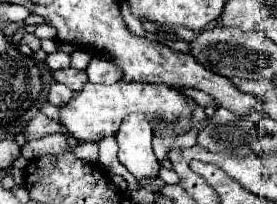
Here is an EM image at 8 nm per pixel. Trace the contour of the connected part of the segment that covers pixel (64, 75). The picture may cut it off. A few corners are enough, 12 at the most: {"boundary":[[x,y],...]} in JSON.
{"boundary":[[69,67],[53,71],[53,79],[81,91],[87,73]]}

